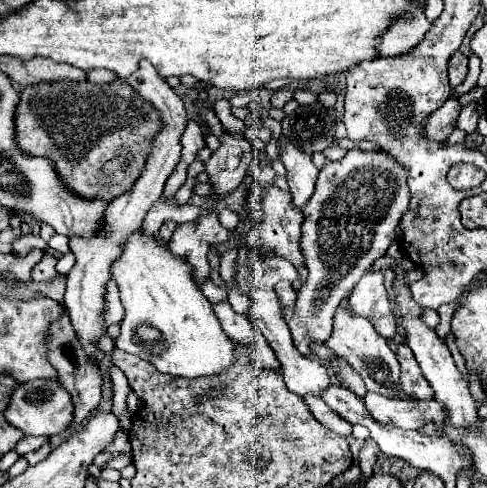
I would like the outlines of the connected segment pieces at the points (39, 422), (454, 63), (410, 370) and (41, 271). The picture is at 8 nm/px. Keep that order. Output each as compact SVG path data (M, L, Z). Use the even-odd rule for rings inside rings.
M29 381L29 385L21 385L17 389L17 393L13 395L13 405L9 405L9 409L3 413L7 423L17 427L19 431L23 431L23 435L57 435L61 431L67 429L69 419L73 417L73 403L69 393L61 387L61 385L49 385L49 381Z
M457 51L449 61L449 83L451 83L451 87L457 87L459 83L463 83L465 75L467 75L467 55Z
M405 343L399 345L397 359L401 363L401 387L403 387L403 391L413 399L433 399L433 389L429 389L429 383L425 381L409 345L405 345Z
M45 253L45 257L33 267L31 277L33 277L33 281L49 281L49 279L55 279L57 277L55 257L49 255L49 253Z

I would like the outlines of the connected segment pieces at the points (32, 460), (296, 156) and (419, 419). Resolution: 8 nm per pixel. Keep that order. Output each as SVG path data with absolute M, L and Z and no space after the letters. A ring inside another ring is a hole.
M45 443L41 449L31 451L31 453L23 455L23 457L29 461L29 465L37 465L37 463L39 463L39 461L43 461L43 459L45 459L49 453L51 453L51 445L49 445L49 443Z
M291 141L279 145L279 159L287 169L287 183L289 183L293 203L301 209L305 201L313 195L319 169L313 165L311 155L297 149Z
M367 391L365 405L375 417L375 421L399 427L399 429L419 429L425 421L443 421L441 405L437 401L411 401L411 399L389 399L379 393Z

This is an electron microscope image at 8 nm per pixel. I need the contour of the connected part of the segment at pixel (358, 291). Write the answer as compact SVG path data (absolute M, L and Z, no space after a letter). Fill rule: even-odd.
M367 271L365 277L361 277L349 297L349 311L357 317L369 319L375 331L383 337L397 333L381 271Z

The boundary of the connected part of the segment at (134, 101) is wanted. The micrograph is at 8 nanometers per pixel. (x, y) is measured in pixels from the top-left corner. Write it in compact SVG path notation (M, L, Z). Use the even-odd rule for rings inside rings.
M117 79L113 85L95 85L95 83L89 83L89 81L83 81L83 83L73 83L73 81L53 81L53 83L37 83L37 85L27 85L23 91L21 91L21 101L19 105L15 107L15 143L19 147L21 153L29 155L29 157L47 157L53 161L55 165L55 171L57 175L61 177L63 185L75 193L77 197L81 199L103 199L103 201L115 201L121 193L129 191L131 185L137 181L137 177L141 175L141 171L145 169L145 163L147 163L147 157L151 153L151 145L153 145L153 139L155 135L161 131L161 113L149 103L145 101L137 91L133 91L127 81L121 81Z

